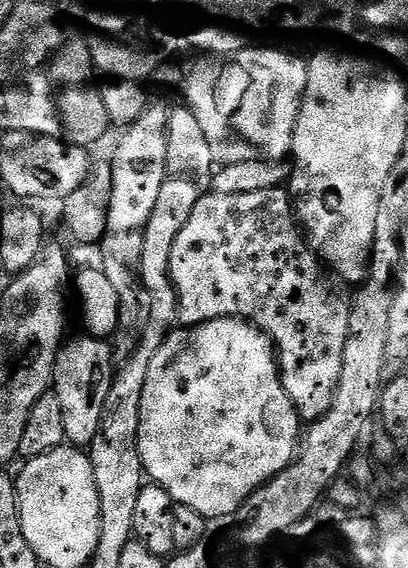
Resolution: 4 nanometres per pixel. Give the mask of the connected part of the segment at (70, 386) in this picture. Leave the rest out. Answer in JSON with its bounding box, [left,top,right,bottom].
[52,336,116,448]

